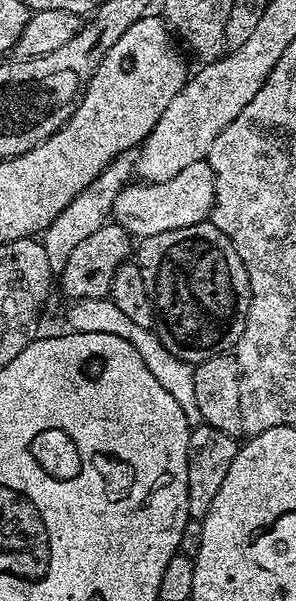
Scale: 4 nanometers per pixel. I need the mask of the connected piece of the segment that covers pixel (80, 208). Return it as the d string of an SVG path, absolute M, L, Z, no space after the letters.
M132 151L118 154L92 183L78 195L74 195L74 199L70 199L62 215L58 215L58 219L54 219L54 223L50 223L50 227L43 230L42 240L46 259L50 259L53 271L58 271L64 266L70 251L74 251L74 247L78 247L78 243L82 243L86 235L94 235L94 231L98 231L98 227L102 227L112 217L112 201L124 190L124 186L133 180L136 158L137 154Z

